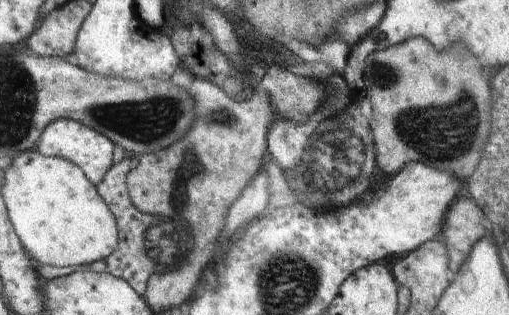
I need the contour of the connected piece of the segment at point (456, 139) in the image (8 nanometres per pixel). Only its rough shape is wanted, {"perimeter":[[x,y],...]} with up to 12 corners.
{"perimeter":[[457,42],[376,50],[361,73],[384,175],[465,183],[491,126],[486,71]]}

